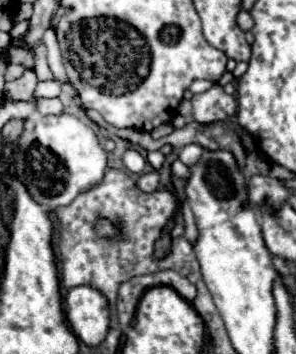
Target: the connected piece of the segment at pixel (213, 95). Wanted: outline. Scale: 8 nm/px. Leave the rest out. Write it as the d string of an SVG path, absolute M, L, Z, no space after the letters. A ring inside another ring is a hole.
M213 85L209 91L193 95L191 105L193 105L193 119L205 125L215 121L225 121L237 109L235 97L227 95L221 85Z

